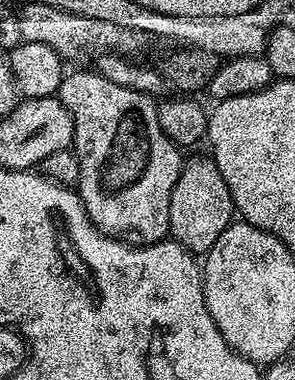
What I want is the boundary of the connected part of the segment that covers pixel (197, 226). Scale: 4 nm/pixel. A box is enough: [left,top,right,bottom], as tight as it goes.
[168,154,233,257]

